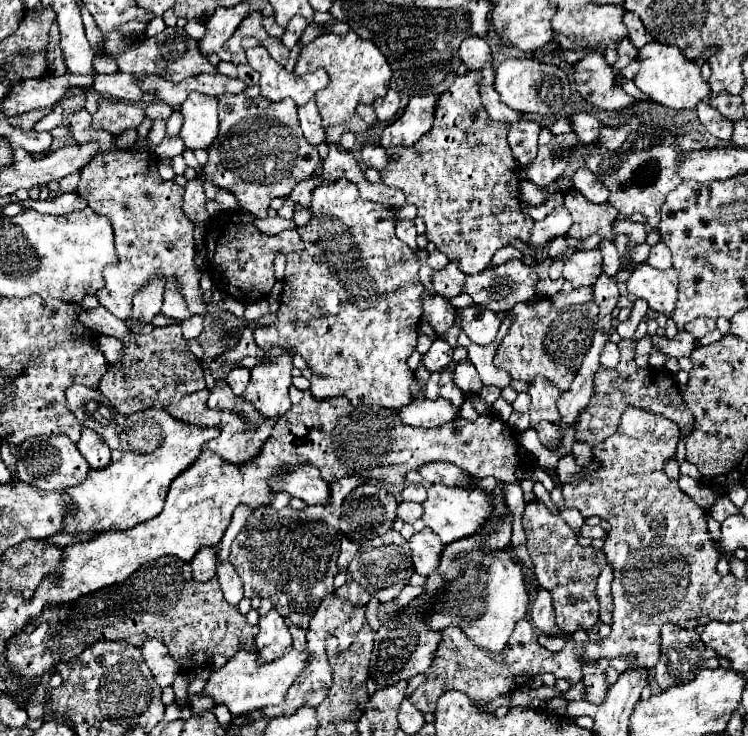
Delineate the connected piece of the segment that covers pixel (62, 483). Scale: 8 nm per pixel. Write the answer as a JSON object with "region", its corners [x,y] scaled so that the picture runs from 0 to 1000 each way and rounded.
{"region":[[[45,592],[35,601],[27,603],[24,609],[24,625],[21,625],[21,649],[51,663],[59,668],[72,668],[72,666],[86,666],[91,660],[107,658],[120,633],[104,614],[102,603],[91,598],[91,592]]]}

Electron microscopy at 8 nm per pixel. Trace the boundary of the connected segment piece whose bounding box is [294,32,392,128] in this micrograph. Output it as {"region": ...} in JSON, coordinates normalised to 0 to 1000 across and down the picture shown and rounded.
{"region":[[[441,43],[409,60],[398,76],[393,101],[414,98],[422,92],[433,92],[441,103],[441,114],[422,128],[422,141],[433,174],[444,168],[463,168],[476,155],[479,141],[497,141],[503,130],[513,130],[524,106],[524,95],[511,71],[495,54],[479,52],[476,43],[465,43],[463,49]]]}

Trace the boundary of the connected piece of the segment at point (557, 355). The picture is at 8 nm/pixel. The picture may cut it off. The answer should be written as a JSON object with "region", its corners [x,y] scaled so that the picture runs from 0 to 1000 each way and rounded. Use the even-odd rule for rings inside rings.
{"region":[[[754,383],[751,394],[743,397],[741,402],[717,408],[714,416],[690,413],[684,418],[684,443],[679,454],[674,457],[666,481],[660,484],[660,497],[676,503],[687,516],[701,516],[711,519],[714,511],[730,511],[741,524],[746,524],[751,533],[762,527],[781,481],[786,478],[791,467],[791,451],[799,429],[799,416],[791,413],[775,413],[775,410],[789,410],[791,408],[791,391],[778,389],[778,391],[765,391],[762,383]],[[773,413],[773,416],[765,416]],[[751,418],[751,421],[743,421]]]}

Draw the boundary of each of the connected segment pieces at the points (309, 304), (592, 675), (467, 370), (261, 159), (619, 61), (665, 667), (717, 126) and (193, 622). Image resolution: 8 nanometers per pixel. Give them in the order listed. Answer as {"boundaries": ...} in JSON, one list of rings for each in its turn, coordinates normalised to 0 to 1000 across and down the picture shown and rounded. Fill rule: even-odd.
{"boundaries":[[[[447,245],[441,250],[428,250],[420,261],[417,261],[417,277],[414,277],[414,288],[417,288],[417,299],[414,304],[409,304],[406,310],[398,313],[398,318],[404,321],[406,329],[406,340],[404,342],[388,342],[382,348],[382,375],[380,375],[380,391],[377,391],[377,405],[374,405],[374,418],[372,418],[372,432],[366,435],[366,440],[361,443],[345,443],[340,448],[340,462],[342,467],[358,478],[361,473],[374,473],[380,478],[393,478],[401,481],[412,500],[417,503],[417,514],[414,514],[414,533],[422,543],[439,543],[447,538],[463,538],[468,543],[468,549],[508,549],[511,554],[537,554],[543,549],[548,549],[551,538],[548,538],[548,519],[553,514],[553,505],[543,497],[543,486],[556,476],[556,457],[559,457],[559,440],[561,440],[561,429],[564,429],[564,416],[561,416],[561,402],[567,399],[567,386],[561,383],[559,375],[559,356],[556,348],[551,345],[551,340],[529,323],[527,318],[527,288],[521,285],[521,280],[516,277],[505,277],[505,274],[492,274],[481,269],[479,253],[473,253],[473,247],[468,245]]],[[[786,902],[778,910],[778,927],[781,927],[783,940],[786,940],[786,954],[802,957],[810,946],[810,938],[813,938],[813,927],[807,921],[807,913],[799,910],[797,902]]],[[[628,492],[612,495],[607,500],[607,522],[612,522],[612,527],[618,533],[642,533],[644,530],[644,516],[642,516],[634,495],[628,495]]],[[[302,128],[291,136],[291,152],[294,152],[294,182],[278,204],[281,217],[270,228],[270,234],[291,255],[310,261],[329,288],[353,293],[353,285],[358,285],[364,269],[385,266],[388,258],[396,253],[396,245],[398,247],[409,245],[425,228],[428,212],[422,207],[422,198],[412,196],[409,188],[404,185],[404,174],[396,155],[396,141],[390,136],[361,139],[350,130],[329,133],[326,128]]],[[[834,52],[834,54],[829,54],[829,57],[824,60],[824,76],[810,76],[810,84],[813,84],[818,92],[832,95],[834,90],[840,90],[840,87],[848,82],[850,73],[853,73],[853,68],[845,63],[845,57],[842,57],[840,52]]],[[[901,848],[885,851],[882,899],[874,908],[874,924],[885,938],[901,929],[922,927],[922,905],[960,908],[957,886],[944,880],[930,856],[904,853]]],[[[944,139],[933,141],[930,152],[933,152],[936,166],[941,168],[941,174],[944,174],[952,185],[957,185],[957,188],[963,188],[963,190],[976,190],[976,185],[979,185],[979,163],[973,163],[971,158],[965,158],[957,147],[952,147],[952,144],[944,141]]],[[[217,755],[201,766],[193,766],[174,783],[174,788],[166,788],[163,793],[152,793],[147,799],[136,799],[120,810],[110,810],[99,815],[99,821],[86,821],[86,823],[67,823],[61,832],[53,834],[45,848],[35,848],[35,853],[27,859],[27,864],[16,864],[8,872],[8,905],[13,913],[24,921],[27,932],[8,946],[13,946],[21,957],[35,959],[45,935],[56,924],[56,918],[67,910],[75,908],[75,902],[86,897],[96,897],[99,891],[110,889],[115,878],[142,870],[142,872],[155,872],[166,870],[179,878],[190,878],[198,867],[209,867],[219,872],[227,883],[227,891],[238,899],[243,910],[259,910],[259,905],[273,905],[278,902],[275,897],[297,889],[302,894],[310,894],[318,883],[340,883],[340,864],[345,861],[342,851],[334,851],[329,845],[329,837],[321,834],[316,823],[309,823],[299,815],[294,793],[289,785],[278,791],[262,791],[257,783],[254,766],[243,764],[235,755]]]]}

